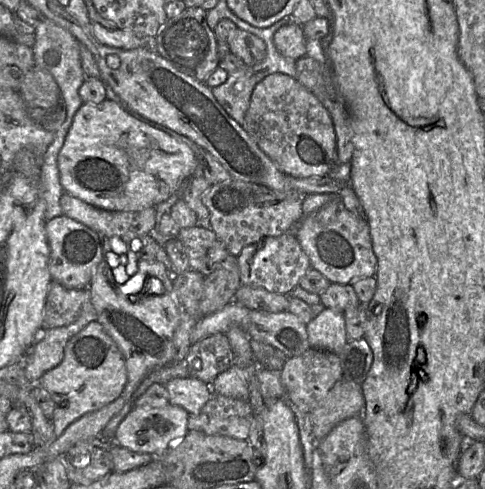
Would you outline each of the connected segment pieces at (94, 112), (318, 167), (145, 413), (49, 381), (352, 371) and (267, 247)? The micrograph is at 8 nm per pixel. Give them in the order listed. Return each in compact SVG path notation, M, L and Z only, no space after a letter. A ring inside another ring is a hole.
M106 99L105 101L94 103L83 103L78 109L68 130L64 144L58 154L58 168L60 173L60 183L64 193L69 193L80 200L106 211L140 211L149 207L156 207L161 202L167 200L176 192L182 192L190 179L200 174L200 165L195 152L185 143L179 141L168 133L150 126L137 119L121 102Z
M275 73L260 81L251 95L244 130L287 176L324 177L337 165L337 142L330 114L295 78Z
M172 404L164 407L134 407L119 424L115 433L115 442L131 451L163 455L173 444L188 433L188 412Z
M95 320L69 339L62 362L45 372L34 384L44 388L55 402L51 422L54 436L58 438L70 424L85 414L97 411L117 399L126 383L127 370L123 355L103 326Z
M365 338L347 341L338 357L342 379L362 384L373 363L373 352Z
M293 232L278 237L266 237L244 247L237 256L239 276L242 285L259 287L272 293L287 295L311 268L310 260L301 248Z

